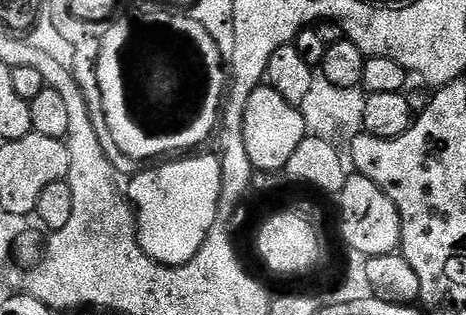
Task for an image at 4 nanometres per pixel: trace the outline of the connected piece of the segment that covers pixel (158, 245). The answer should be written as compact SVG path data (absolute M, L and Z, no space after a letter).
M217 154L188 155L151 166L126 185L143 251L167 267L183 267L200 251L219 218L221 163Z

